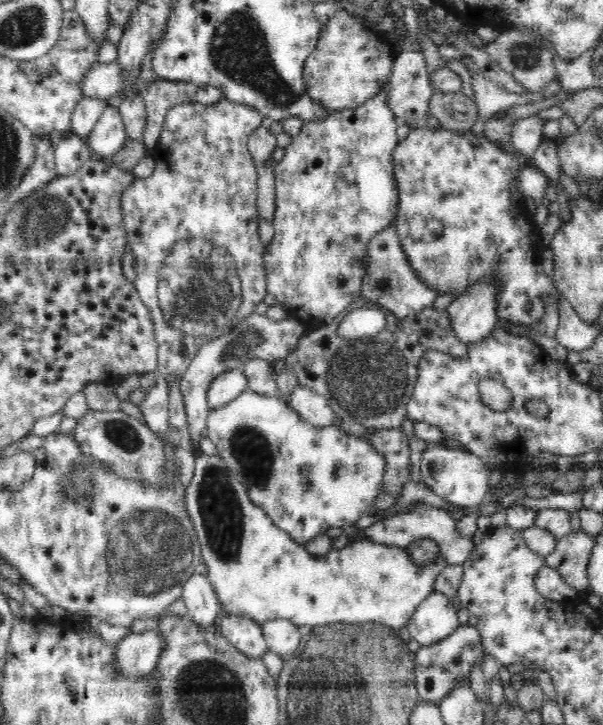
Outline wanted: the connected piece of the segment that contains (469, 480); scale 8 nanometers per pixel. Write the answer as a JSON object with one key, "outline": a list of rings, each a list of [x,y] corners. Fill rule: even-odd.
{"outline":[[[430,445],[421,454],[420,471],[422,481],[433,493],[457,507],[473,509],[488,501],[490,471],[482,458],[464,449],[452,450],[443,445]]]}

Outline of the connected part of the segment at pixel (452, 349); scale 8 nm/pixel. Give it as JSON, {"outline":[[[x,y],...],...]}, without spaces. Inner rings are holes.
{"outline":[[[430,304],[406,320],[399,320],[391,312],[387,312],[386,318],[386,326],[380,332],[374,336],[348,338],[344,340],[348,346],[340,344],[339,319],[318,327],[308,325],[306,334],[300,336],[284,360],[293,368],[298,384],[326,398],[339,418],[353,420],[370,429],[402,429],[407,419],[407,402],[418,378],[418,362],[426,350],[441,350],[456,358],[466,356],[466,348],[450,328],[447,309],[435,309]]]}

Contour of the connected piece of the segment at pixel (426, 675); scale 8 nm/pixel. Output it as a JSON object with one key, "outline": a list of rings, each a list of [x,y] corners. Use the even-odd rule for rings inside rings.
{"outline":[[[471,625],[456,627],[450,636],[440,640],[438,644],[421,646],[414,652],[414,677],[416,677],[416,693],[420,695],[423,702],[436,704],[444,696],[448,696],[458,684],[464,680],[470,680],[470,672],[476,664],[484,662],[485,648],[482,644],[480,631]]]}

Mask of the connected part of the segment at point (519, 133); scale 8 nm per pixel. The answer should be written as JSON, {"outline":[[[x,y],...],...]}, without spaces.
{"outline":[[[536,114],[516,120],[511,132],[509,149],[521,158],[532,158],[538,144],[542,142],[545,122]]]}

